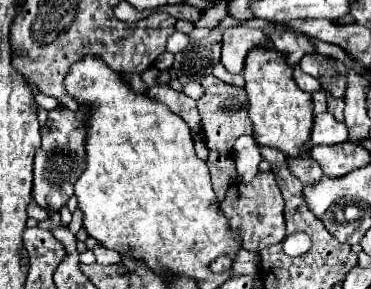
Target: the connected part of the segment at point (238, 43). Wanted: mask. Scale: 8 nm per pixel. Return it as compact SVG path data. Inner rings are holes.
M230 27L224 31L222 59L220 61L230 73L242 73L246 55L258 47L264 47L264 49L272 47L270 39L260 29Z

